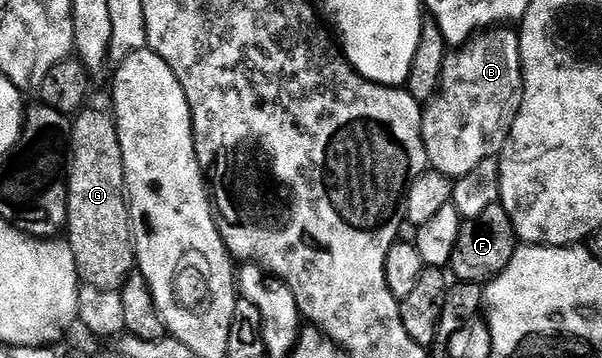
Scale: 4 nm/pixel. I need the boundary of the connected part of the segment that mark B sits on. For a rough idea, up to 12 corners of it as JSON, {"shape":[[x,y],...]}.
{"shape":[[477,34],[423,104],[428,166],[496,159],[524,96],[520,36]]}

